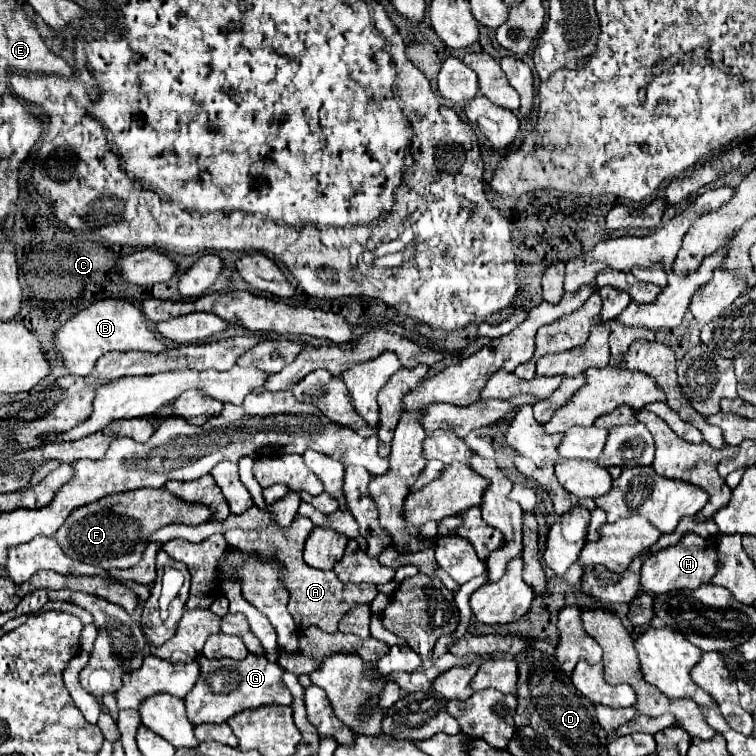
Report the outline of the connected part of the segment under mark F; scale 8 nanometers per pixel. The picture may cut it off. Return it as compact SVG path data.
M148 487L148 489L114 493L90 505L74 509L68 521L62 525L62 529L56 531L56 541L60 541L64 553L68 553L68 557L72 559L94 563L104 569L130 569L142 559L148 547L148 537L156 529L172 523L200 525L210 519L212 511L206 505L186 503L184 499L172 495L166 487L160 489Z

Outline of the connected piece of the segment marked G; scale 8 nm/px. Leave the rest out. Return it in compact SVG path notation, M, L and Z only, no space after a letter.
M252 653L240 661L198 657L198 663L200 663L202 675L186 699L188 719L194 725L224 723L240 711L256 709L256 707L262 707L268 703L276 703L276 705L290 705L292 703L292 695L282 681L284 669L278 663L268 661L266 657L258 657Z

